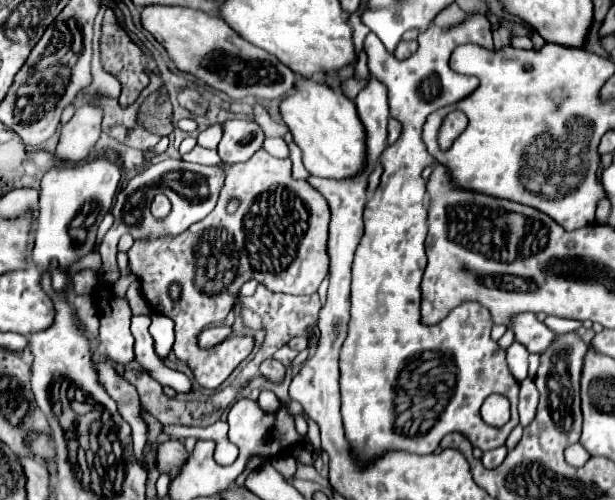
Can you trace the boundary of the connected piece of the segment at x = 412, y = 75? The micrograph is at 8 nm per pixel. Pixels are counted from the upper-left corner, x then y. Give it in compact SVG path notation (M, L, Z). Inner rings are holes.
M467 16L467 20L463 24L457 24L453 28L439 28L439 26L429 26L429 30L421 32L419 34L419 50L407 58L407 60L397 60L395 56L391 56L385 46L381 46L381 40L375 36L375 34L367 34L365 38L365 54L367 54L367 66L369 66L369 74L377 80L381 80L381 84L387 88L387 96L389 96L389 110L391 110L391 116L395 120L399 120L403 124L403 134L401 138L393 144L393 146L387 146L379 158L379 162L383 164L383 176L381 176L381 182L373 194L373 198L367 202L365 206L365 236L361 240L361 244L357 246L357 252L355 252L355 260L353 260L353 284L351 284L351 320L349 320L349 332L347 332L347 338L343 342L343 348L341 348L341 360L339 360L339 366L341 366L341 416L343 416L343 426L345 426L345 436L349 440L349 444L353 446L353 452L363 458L365 462L377 458L379 454L383 454L385 450L407 450L407 452L413 452L413 454L431 454L441 438L449 432L461 432L463 436L467 436L467 440L481 448L483 452L485 450L493 450L497 446L503 446L509 432L513 430L513 426L519 424L519 414L517 414L517 394L519 394L519 384L517 380L513 380L509 368L507 368L507 362L505 362L505 350L491 340L489 332L493 328L493 318L489 314L489 310L481 308L481 304L477 302L463 302L461 308L453 308L449 312L447 318L443 318L443 322L439 324L433 324L433 326L423 326L419 322L419 304L421 304L421 276L423 276L423 270L425 270L425 264L427 264L427 258L425 258L425 248L423 248L423 242L425 242L425 236L427 236L427 190L425 190L425 180L421 178L421 172L425 166L431 166L433 162L437 162L433 156L429 156L423 140L421 140L421 128L425 124L425 118L443 108L443 106L449 106L449 104L457 104L459 100L467 98L477 86L479 86L479 80L477 78L471 78L471 76L461 76L461 74L455 74L451 68L449 68L449 56L451 52L459 46L459 44L477 44L477 46L483 46L487 50L493 50L493 36L491 36L491 24L489 24L489 18L487 16ZM401 374L401 428L397 426L397 412L395 412L395 398L397 398L397 378ZM489 394L501 394L505 396L509 402L511 402L511 422L507 422L503 428L495 428L495 426L489 426L481 420L481 414L479 414L479 408L483 404L483 400L489 396Z

